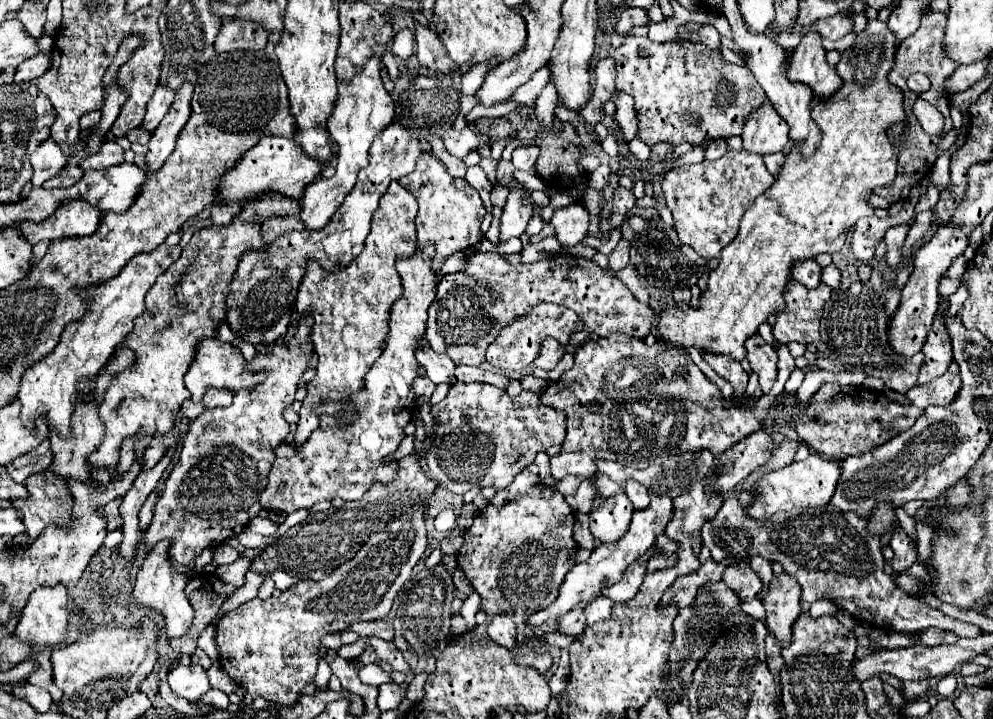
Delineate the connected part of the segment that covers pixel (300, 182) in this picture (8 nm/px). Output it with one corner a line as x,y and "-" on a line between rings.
266,136
254,148
250,148
234,168
228,168
220,180
220,188
216,192
214,204
224,206
228,200
258,200
262,194
280,192
286,198
298,200
306,184
310,184
322,170
322,164
308,158
294,140
288,138

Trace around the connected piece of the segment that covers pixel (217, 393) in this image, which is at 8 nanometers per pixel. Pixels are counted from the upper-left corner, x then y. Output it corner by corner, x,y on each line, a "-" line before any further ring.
208,388
204,394
204,402
202,408
210,410
210,408
218,408
218,406
230,406
232,404
232,394
226,390
216,390
216,388

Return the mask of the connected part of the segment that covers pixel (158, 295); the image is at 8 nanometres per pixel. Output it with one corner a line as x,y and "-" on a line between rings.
234,220
228,226
214,224
192,234
180,258
156,280
146,294
146,312
138,316
134,330
126,338
126,344
136,352
136,362
112,380
98,406
98,416
104,424
104,442
90,454
92,468
106,466
114,476
120,444
126,436
134,436
140,426
156,428
158,434
164,434
174,426
180,404
190,398
182,378
194,358
196,342
202,336
214,336
216,324
224,322
228,282
232,280
240,256
264,246
260,224
240,220

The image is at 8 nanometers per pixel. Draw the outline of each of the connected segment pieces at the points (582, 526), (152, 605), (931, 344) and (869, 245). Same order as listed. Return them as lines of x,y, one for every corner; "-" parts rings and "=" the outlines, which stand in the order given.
578,514
576,522
574,522
574,540
578,542
578,546
592,550
594,546
594,536
588,530
588,516
586,514
=
162,540
162,542
158,542
154,546
152,552
148,552
146,562
144,562
142,570
136,576
132,598
134,598
134,604
136,606
150,608
150,610
158,612
160,616
164,616
164,620
166,620
166,636
168,636
168,640
174,640
174,638
182,636
188,630
188,626
192,624
194,608
190,606
190,602
184,596
184,586
188,582
186,576
180,574
180,572
176,572
172,568
172,564
168,562
168,556
166,556
168,546
170,546
170,542
168,540
=
940,316
934,318
934,324
930,328
930,334
926,338
926,344
924,344
922,352
926,354
926,360
920,368
920,378
918,378
920,386
928,384
930,380
936,380
938,376
942,376
952,362
950,338
948,338
948,332
944,328
944,320
=
924,180
920,186
914,186
910,192
910,200
904,202
904,208
896,216
887,216
885,218
862,218
858,220
858,224
854,226
852,232
852,254
856,264
868,262
874,256
874,244
884,236
884,232
890,226
907,223
908,220
914,218
914,204
922,198
924,188
928,186
928,180

